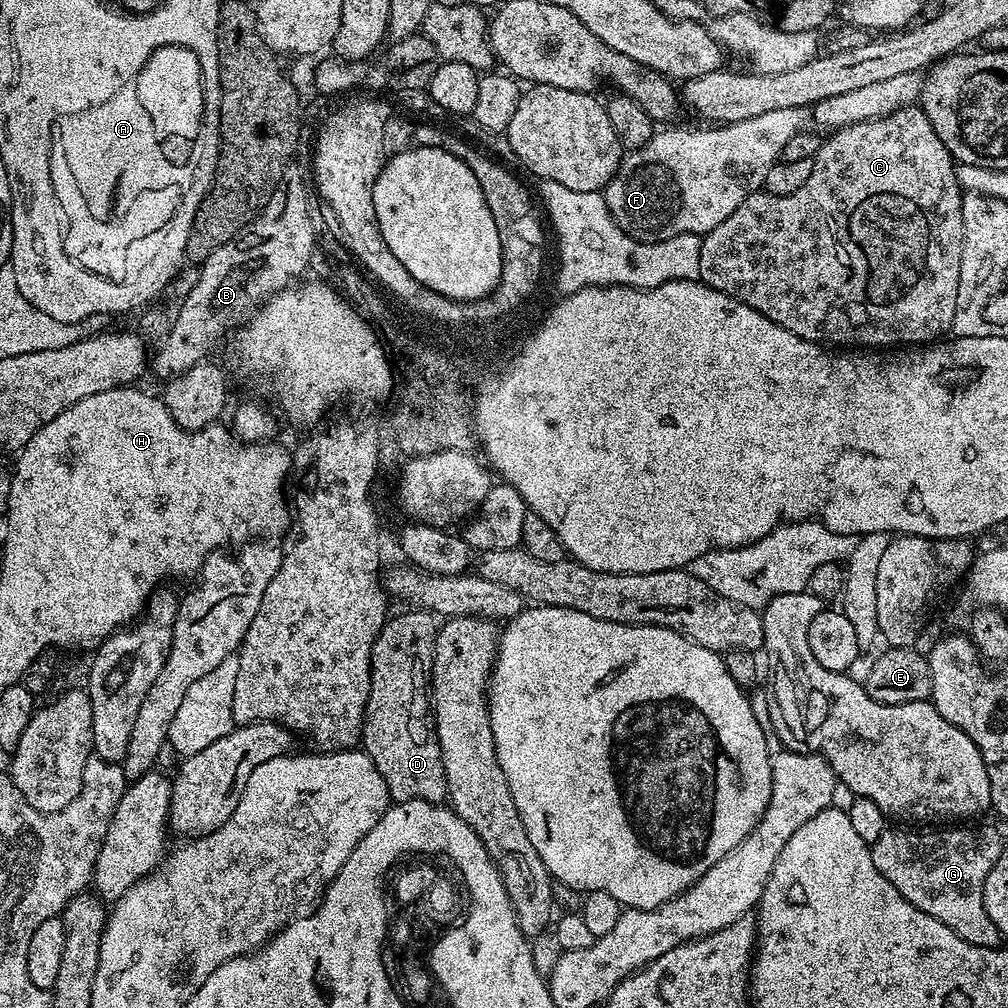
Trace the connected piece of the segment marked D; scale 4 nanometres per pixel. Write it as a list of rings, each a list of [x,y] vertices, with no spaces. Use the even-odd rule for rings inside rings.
[[[423,610],[404,611],[408,612],[389,619],[372,647],[372,677],[364,711],[362,748],[374,762],[378,774],[382,774],[382,782],[386,782],[386,790],[393,801],[425,800],[443,805],[448,800],[448,783],[440,741],[436,739],[434,720],[430,715],[432,649],[436,642],[438,620],[433,613]]]

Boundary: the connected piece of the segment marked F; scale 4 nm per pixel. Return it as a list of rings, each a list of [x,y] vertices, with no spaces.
[[[911,72],[910,74],[900,74],[897,77],[886,78],[883,82],[874,82],[873,85],[862,86],[862,90],[850,90],[850,94],[838,94],[838,98],[826,98],[821,104],[815,105],[809,112],[807,108],[791,108],[790,110],[770,110],[767,114],[758,114],[754,118],[746,118],[742,122],[734,122],[723,126],[700,126],[704,128],[668,128],[665,132],[657,131],[650,138],[650,142],[644,144],[641,148],[633,148],[621,159],[620,166],[616,170],[611,182],[602,190],[602,195],[606,206],[610,210],[610,214],[618,222],[618,226],[626,233],[630,234],[630,238],[634,238],[638,242],[646,242],[647,244],[657,244],[658,242],[666,242],[670,238],[678,238],[682,234],[694,234],[703,237],[705,232],[714,230],[714,226],[718,226],[718,222],[726,222],[726,218],[730,218],[730,214],[734,214],[734,210],[738,210],[738,206],[742,206],[742,202],[747,196],[752,196],[755,192],[761,191],[764,186],[766,174],[770,174],[770,166],[774,166],[785,155],[784,147],[803,130],[808,124],[808,115],[812,115],[818,123],[824,128],[832,128],[828,130],[839,130],[842,128],[851,128],[854,124],[867,124],[870,120],[881,119],[889,116],[902,107],[911,107],[919,101],[920,93],[923,85],[920,81],[919,73]]]

